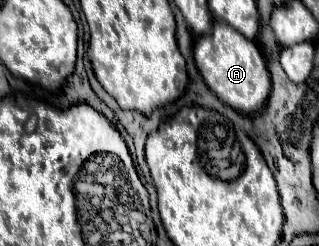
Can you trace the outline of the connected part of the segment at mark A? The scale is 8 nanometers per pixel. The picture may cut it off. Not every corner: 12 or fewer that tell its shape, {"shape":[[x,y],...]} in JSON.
{"shape":[[214,21],[194,59],[222,103],[264,109],[270,73],[254,41]]}

